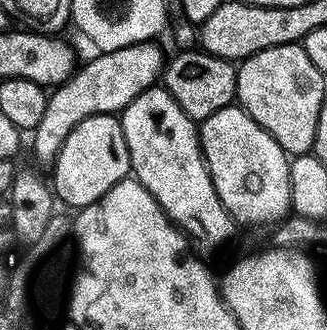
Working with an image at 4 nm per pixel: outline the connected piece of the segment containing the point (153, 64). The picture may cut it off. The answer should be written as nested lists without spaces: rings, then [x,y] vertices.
[[[156,41],[144,42],[110,54],[98,53],[94,62],[80,67],[69,81],[50,93],[47,116],[35,131],[33,146],[41,162],[56,163],[64,142],[77,126],[92,117],[120,115],[131,103],[139,100],[143,92],[154,89],[162,81],[167,57]]]

